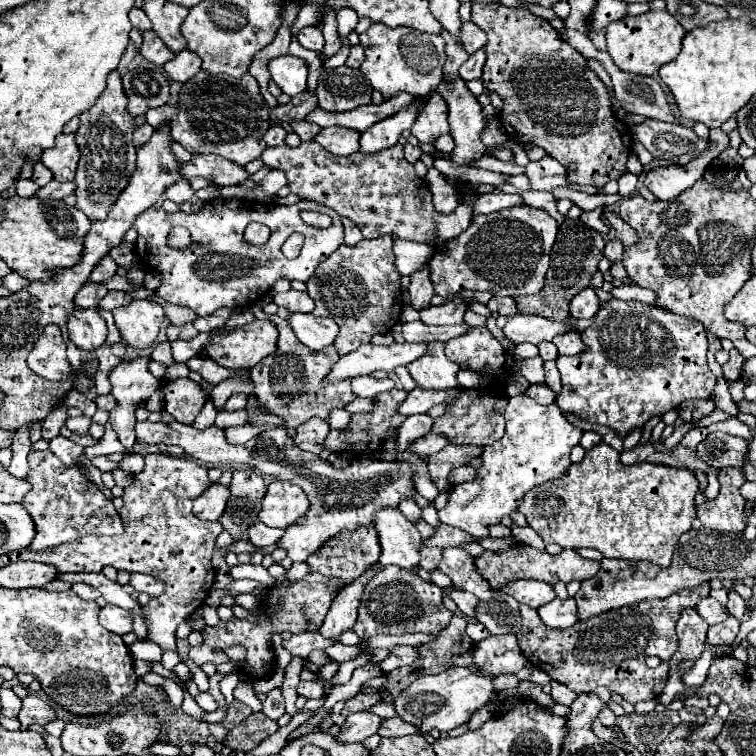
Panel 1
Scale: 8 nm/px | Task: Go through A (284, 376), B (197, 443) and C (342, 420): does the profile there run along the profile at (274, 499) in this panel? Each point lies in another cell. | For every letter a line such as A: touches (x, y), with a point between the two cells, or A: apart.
A: apart
B: touches (295, 485)
C: apart

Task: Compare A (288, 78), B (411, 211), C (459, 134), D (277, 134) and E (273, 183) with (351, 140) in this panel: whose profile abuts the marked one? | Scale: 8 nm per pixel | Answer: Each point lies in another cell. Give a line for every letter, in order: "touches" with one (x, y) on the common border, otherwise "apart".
A: apart
B: touches (334, 153)
C: apart
D: apart
E: apart

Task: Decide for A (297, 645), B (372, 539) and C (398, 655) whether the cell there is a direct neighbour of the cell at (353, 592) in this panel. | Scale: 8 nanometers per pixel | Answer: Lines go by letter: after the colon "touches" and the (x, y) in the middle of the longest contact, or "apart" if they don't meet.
A: touches (325, 638)
B: touches (359, 576)
C: apart

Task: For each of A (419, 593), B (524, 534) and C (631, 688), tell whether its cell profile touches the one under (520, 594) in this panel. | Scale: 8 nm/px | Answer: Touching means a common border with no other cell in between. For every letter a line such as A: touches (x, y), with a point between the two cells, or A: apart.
A: apart
B: apart
C: touches (529, 606)

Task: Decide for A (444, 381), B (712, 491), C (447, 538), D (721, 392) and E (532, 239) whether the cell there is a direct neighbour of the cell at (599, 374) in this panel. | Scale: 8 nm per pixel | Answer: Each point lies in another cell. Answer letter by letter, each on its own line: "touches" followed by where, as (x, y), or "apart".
A: apart
B: apart
C: apart
D: touches (714, 387)
E: apart

